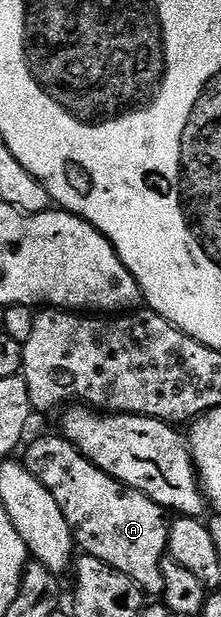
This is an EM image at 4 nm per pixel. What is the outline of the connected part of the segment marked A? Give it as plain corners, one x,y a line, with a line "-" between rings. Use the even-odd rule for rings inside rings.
63,435
56,437
36,437
27,442
23,450
23,465
54,495
54,503
62,507
62,515
66,515
66,523
70,523
72,528
72,540
77,546
84,548
83,552
87,556
98,559
134,579
134,583
149,598
156,599
164,592
164,576
162,567
168,552
168,527
170,524
169,514
154,499
150,499
142,491
131,489
118,479
106,475
94,463
90,463
81,455
79,449
67,441

